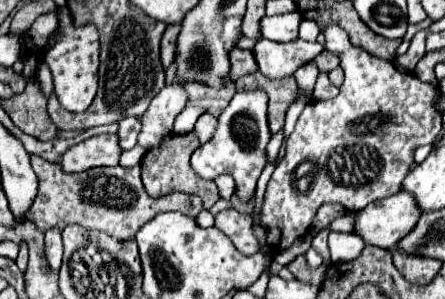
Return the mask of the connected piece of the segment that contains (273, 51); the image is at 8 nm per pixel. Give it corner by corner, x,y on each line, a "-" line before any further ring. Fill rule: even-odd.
259,38
251,50
259,70
267,78
285,78
291,76
307,60
319,56
323,46
319,42
305,42
299,38
285,44

